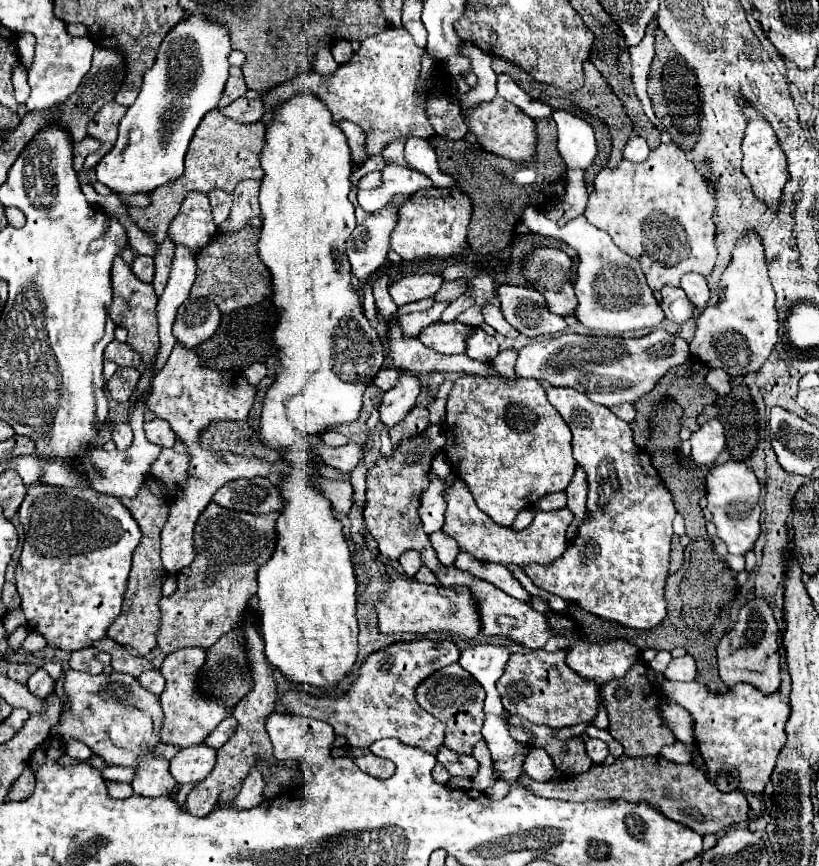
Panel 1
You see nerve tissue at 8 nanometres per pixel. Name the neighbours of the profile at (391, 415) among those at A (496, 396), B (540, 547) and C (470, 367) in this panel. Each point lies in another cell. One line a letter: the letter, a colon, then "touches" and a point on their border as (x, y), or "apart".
A: apart
B: apart
C: touches (408, 371)

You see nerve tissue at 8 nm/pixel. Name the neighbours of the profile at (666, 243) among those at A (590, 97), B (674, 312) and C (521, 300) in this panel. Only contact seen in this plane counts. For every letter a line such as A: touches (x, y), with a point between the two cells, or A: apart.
A: touches (616, 165)
B: touches (669, 284)
C: apart

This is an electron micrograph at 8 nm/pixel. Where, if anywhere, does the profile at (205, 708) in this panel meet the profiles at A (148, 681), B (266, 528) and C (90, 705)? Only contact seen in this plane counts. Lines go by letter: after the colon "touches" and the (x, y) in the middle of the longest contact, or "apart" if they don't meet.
A: touches (164, 681)
B: touches (187, 646)
C: touches (163, 718)

